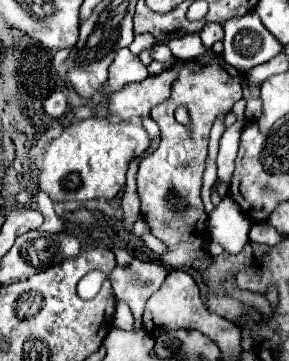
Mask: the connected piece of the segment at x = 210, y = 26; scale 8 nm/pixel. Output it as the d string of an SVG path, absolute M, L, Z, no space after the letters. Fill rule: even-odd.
M207 22L205 28L201 30L201 40L207 48L211 48L217 40L223 40L223 26L215 22Z

